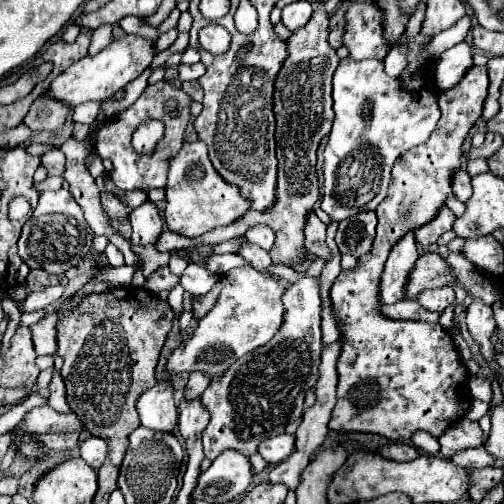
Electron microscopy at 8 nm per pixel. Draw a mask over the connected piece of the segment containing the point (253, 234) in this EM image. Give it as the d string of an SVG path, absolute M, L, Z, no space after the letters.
M255 225L255 227L249 229L245 235L247 235L249 243L255 243L255 245L263 247L265 251L269 251L269 249L273 247L273 243L275 243L275 233L273 233L271 227L267 227L267 225Z

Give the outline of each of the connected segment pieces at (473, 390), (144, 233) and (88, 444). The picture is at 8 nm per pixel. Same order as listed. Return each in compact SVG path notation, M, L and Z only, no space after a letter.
M475 377L469 381L469 393L473 399L481 399L485 403L491 401L493 397L493 389L491 389L491 381L487 381L485 377Z
M145 201L139 207L133 209L131 213L131 225L133 225L133 243L135 245L147 245L147 243L155 243L157 237L163 231L163 219L159 209L155 207L155 203Z
M87 437L83 443L81 443L81 459L93 467L93 469L99 469L103 465L107 457L107 443L101 439L101 437Z

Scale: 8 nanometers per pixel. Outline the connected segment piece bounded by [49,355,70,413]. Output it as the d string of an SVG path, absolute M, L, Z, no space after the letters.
M55 355L55 377L51 381L51 395L49 395L49 405L59 411L59 413L67 413L70 411L69 405L67 405L66 388L65 383L61 377L60 370L63 366L63 359L59 355Z

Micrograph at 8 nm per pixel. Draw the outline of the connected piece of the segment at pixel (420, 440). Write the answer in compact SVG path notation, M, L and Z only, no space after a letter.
M415 433L411 441L413 441L413 445L415 445L417 449L421 449L423 453L439 453L439 449L441 449L439 441L437 441L435 437L431 437L431 435L425 435L425 433Z

